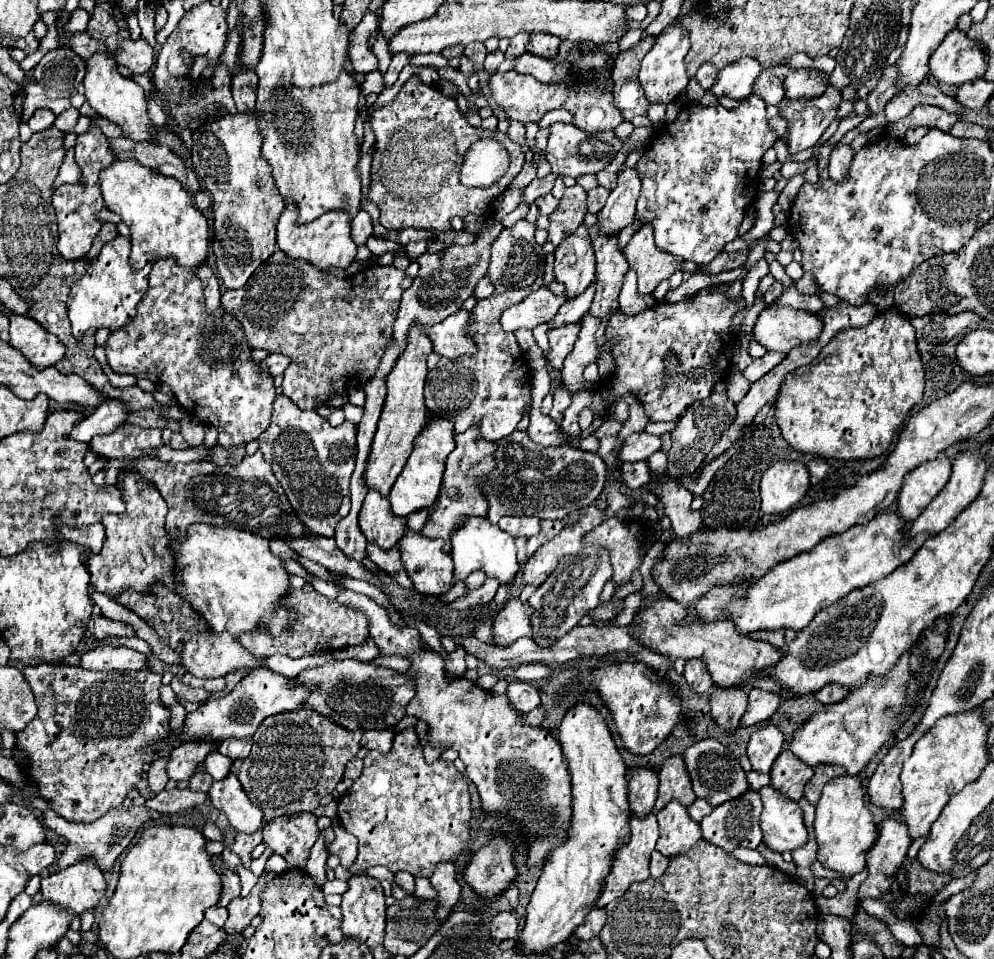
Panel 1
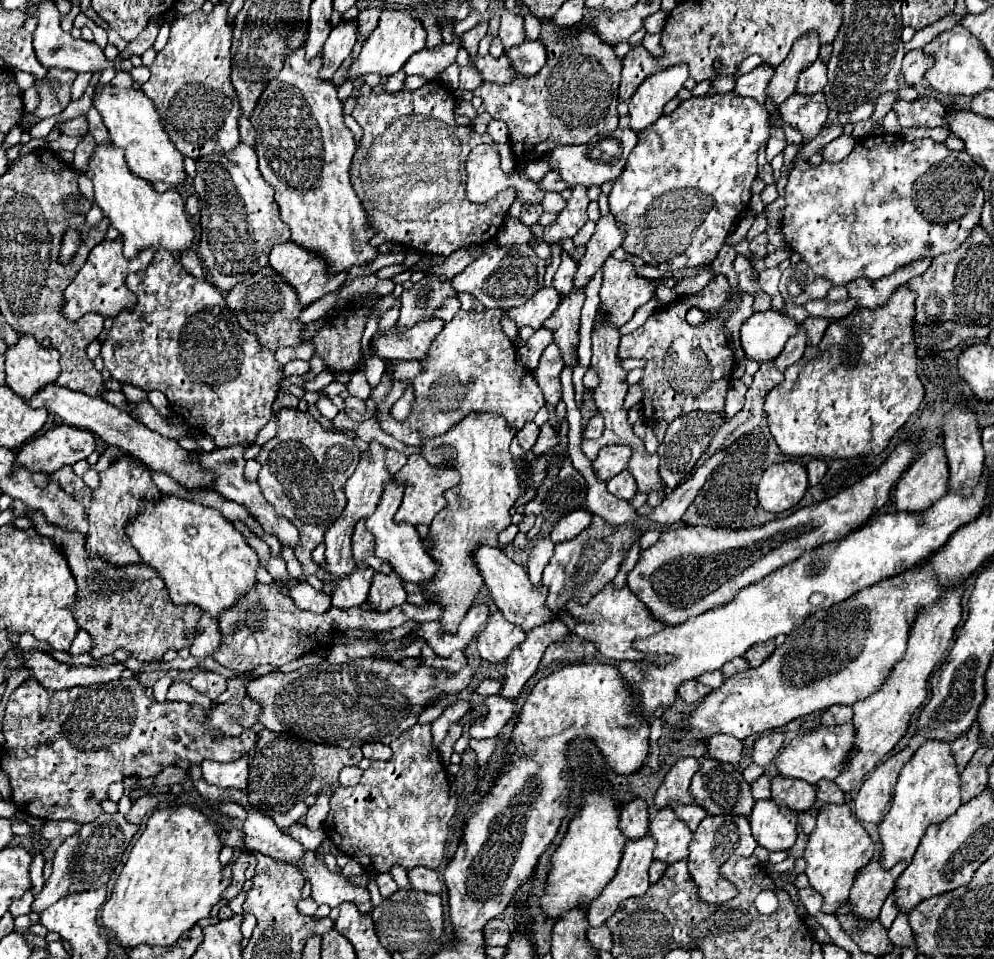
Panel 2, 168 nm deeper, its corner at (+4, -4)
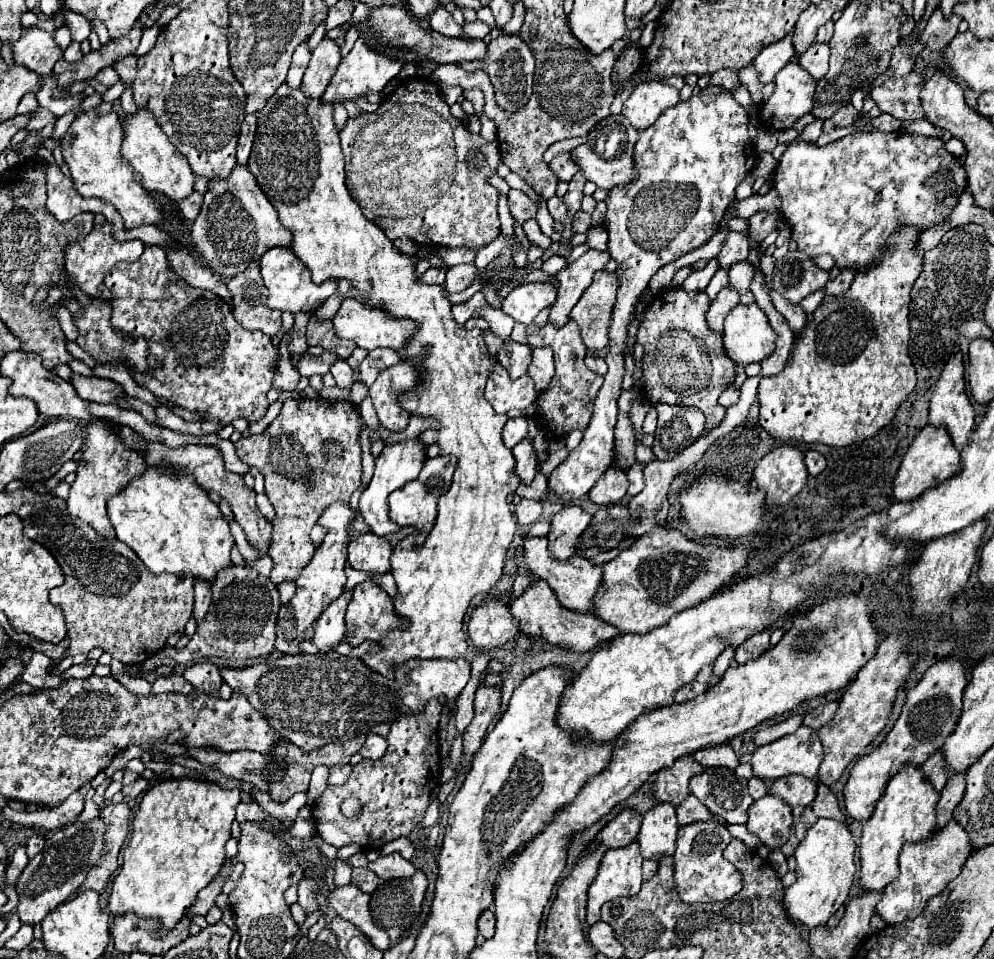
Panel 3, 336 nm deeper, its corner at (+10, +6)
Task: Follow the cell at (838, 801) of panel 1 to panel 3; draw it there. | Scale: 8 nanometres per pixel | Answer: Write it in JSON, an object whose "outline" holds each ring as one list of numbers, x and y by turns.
{"outline":[[819,818,815,822,805,838,799,842,795,850,795,860,797,860,797,880,793,886,785,890,783,904,787,910,789,920,799,920,805,926,821,926,827,924,827,920,845,904,853,876,857,872,855,868,855,840,853,834,849,832,845,822,829,820,829,818]]}

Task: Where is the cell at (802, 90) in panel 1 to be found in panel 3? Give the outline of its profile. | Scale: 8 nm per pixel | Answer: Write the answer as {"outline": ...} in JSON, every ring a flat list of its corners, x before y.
{"outline":[[819,42,811,44,807,52,801,54,799,58,799,66,807,70,815,80,821,80,827,74,827,68,829,68,827,62,829,62,829,46]]}

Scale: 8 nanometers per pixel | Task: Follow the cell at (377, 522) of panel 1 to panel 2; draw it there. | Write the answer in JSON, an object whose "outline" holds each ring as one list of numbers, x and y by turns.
{"outline":[[359,520,359,524,355,526,355,532,353,532,353,558,355,558,355,562,359,566,371,568,375,572,383,572,383,574,393,572,391,564,385,564,373,552,375,552,375,538,365,528,365,520]]}

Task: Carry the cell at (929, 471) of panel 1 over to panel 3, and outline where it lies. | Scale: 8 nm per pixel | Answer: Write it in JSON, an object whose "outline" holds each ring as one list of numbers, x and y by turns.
{"outline":[[927,424,911,442,907,454,901,460,901,466,897,470,897,476,893,480,893,498,895,500,913,500,917,498,925,488,937,486,939,482,947,480,949,476,957,474,961,470,961,454,953,446,951,436,943,426,931,426]]}

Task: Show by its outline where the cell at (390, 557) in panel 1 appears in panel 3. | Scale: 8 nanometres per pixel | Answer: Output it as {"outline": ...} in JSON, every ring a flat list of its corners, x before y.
{"outline":[[365,580,363,584,355,586,345,616,351,646,359,646,363,640,381,642,389,630,405,626,407,618,397,618,397,614,393,614,391,600,393,598,373,580]]}

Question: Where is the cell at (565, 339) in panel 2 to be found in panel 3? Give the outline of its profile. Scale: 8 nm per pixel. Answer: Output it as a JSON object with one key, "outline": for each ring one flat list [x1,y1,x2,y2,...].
{"outline":[[569,318,567,326,537,326,535,322,527,326,527,344,529,346,551,346,555,352,555,376,549,384,549,388,537,398,539,410,535,414,535,420,539,422,539,428,547,432,549,438,565,438,571,430,585,430,591,422,593,416,593,402,597,398,597,392,601,388,603,376,591,372,585,364,585,350,587,346,583,344,577,322]]}

